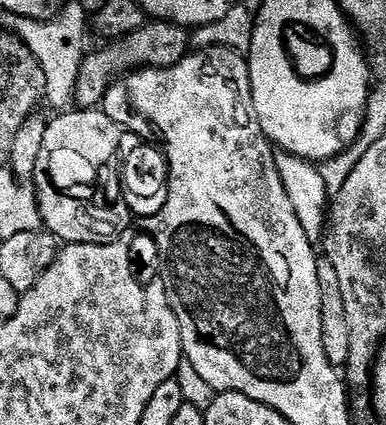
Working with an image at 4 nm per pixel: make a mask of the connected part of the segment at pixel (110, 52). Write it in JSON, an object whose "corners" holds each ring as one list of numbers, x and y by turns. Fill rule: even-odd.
{"corners":[[146,21,143,29,135,29,135,33,125,35,122,39,114,39,102,51,86,54,79,69,77,78,77,93,75,103,81,109,93,109,104,104,105,94,111,84,117,82,123,75,142,67,170,67,191,51,191,35,177,23,164,21],[190,43,190,47,189,47]]}

